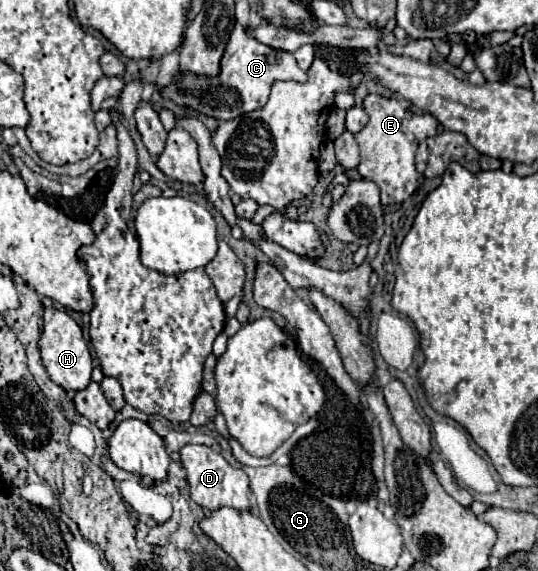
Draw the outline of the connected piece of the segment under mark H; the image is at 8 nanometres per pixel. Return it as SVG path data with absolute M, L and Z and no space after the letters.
M47 308L43 314L43 334L39 338L39 346L41 346L41 358L43 364L51 376L51 380L55 384L59 384L63 390L85 390L91 382L91 354L87 348L87 342L83 340L81 328L77 326L77 322L59 308Z

